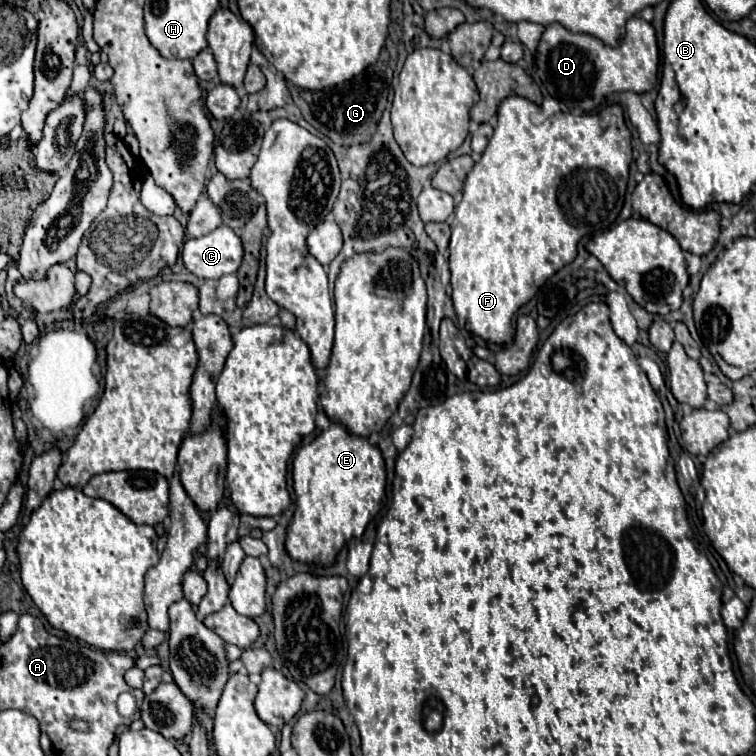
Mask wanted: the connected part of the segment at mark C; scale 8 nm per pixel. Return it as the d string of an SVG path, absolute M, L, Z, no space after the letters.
M226 224L218 226L214 232L190 238L182 246L182 262L184 266L198 278L222 278L224 274L232 274L242 264L242 242L234 230Z

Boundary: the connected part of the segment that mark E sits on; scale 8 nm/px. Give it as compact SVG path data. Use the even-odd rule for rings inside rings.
M330 422L330 428L320 432L308 446L302 446L292 462L294 492L296 492L296 512L288 526L286 550L294 560L316 562L330 566L336 554L346 546L348 540L360 538L366 524L380 512L382 498L386 494L386 466L378 446L370 444L368 438L348 432L346 426Z

